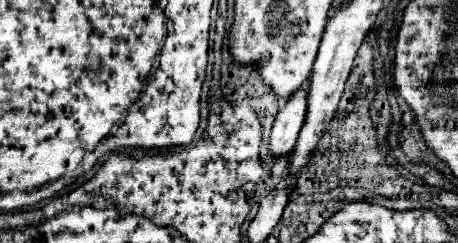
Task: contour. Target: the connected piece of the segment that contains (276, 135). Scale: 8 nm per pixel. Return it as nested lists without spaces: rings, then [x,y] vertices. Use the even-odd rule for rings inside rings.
[[[311,78],[305,80],[305,84],[289,96],[289,100],[281,106],[273,130],[271,130],[271,150],[275,154],[285,154],[287,150],[295,148],[297,136],[301,132],[301,126],[305,122],[305,112],[307,112],[307,94],[309,94],[309,84]]]

